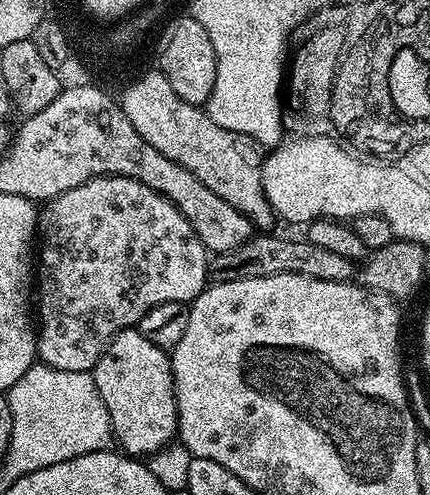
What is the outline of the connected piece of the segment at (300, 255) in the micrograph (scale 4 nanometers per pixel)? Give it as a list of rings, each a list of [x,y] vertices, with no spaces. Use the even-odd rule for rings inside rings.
[[[270,231],[261,235],[251,235],[245,243],[229,255],[218,255],[213,258],[212,269],[224,281],[231,281],[238,276],[244,279],[263,277],[264,275],[308,275],[308,279],[328,279],[328,283],[354,281],[356,263],[344,255],[327,251],[324,247],[316,247],[316,243],[305,239],[293,241],[290,237],[273,237]],[[242,265],[242,269],[240,268]]]

